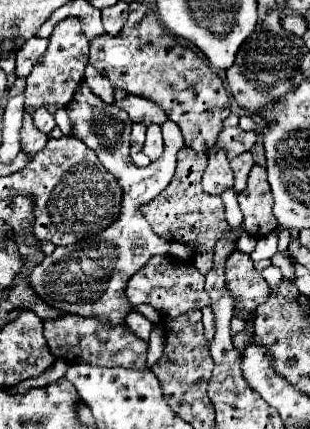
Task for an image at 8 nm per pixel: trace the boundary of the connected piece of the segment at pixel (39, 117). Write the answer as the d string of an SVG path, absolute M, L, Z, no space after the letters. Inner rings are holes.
M36 109L36 111L32 113L32 119L34 119L34 125L36 125L40 131L44 131L46 135L50 135L52 129L56 127L54 117L52 117L52 113L50 113L48 109Z

